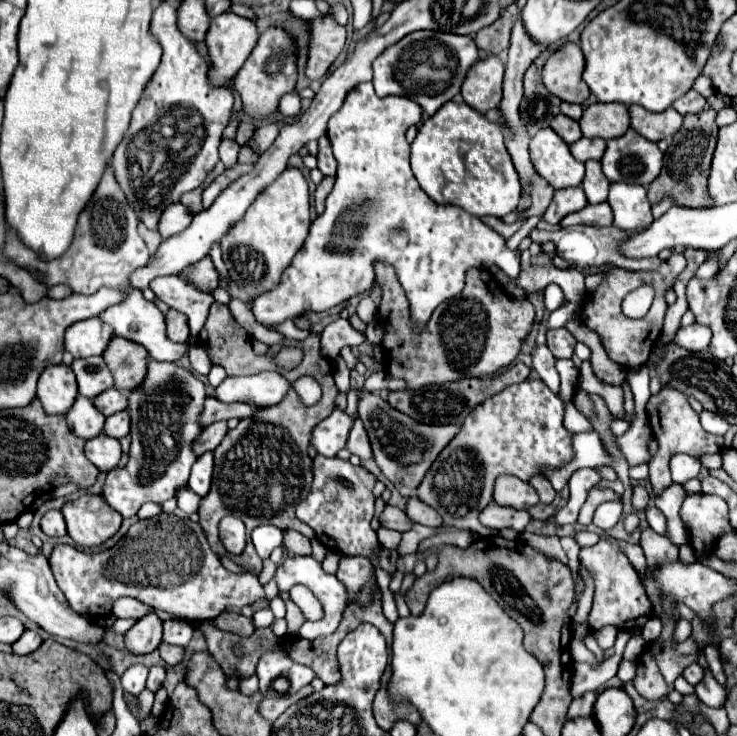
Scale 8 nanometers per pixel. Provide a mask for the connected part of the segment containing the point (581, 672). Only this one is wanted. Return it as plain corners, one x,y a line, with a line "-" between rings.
620,630
614,644
614,656
606,658
600,666
592,664
574,664
574,674
572,674
572,696
578,698
586,690
598,690
604,682
608,682
612,676
616,676
618,666
622,659
624,647
631,638
633,632

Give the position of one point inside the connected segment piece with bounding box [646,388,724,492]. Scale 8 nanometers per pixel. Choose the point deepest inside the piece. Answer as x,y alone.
675,425

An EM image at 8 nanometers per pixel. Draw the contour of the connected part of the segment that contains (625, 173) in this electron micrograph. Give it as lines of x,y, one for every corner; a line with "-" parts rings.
628,128
624,136
608,142
600,162
610,182
648,186
662,170
662,152
654,142

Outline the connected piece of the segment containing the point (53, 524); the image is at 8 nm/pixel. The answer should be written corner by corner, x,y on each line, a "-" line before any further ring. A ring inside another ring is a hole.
48,510
40,520
40,528
48,536
66,536
66,522
60,510

